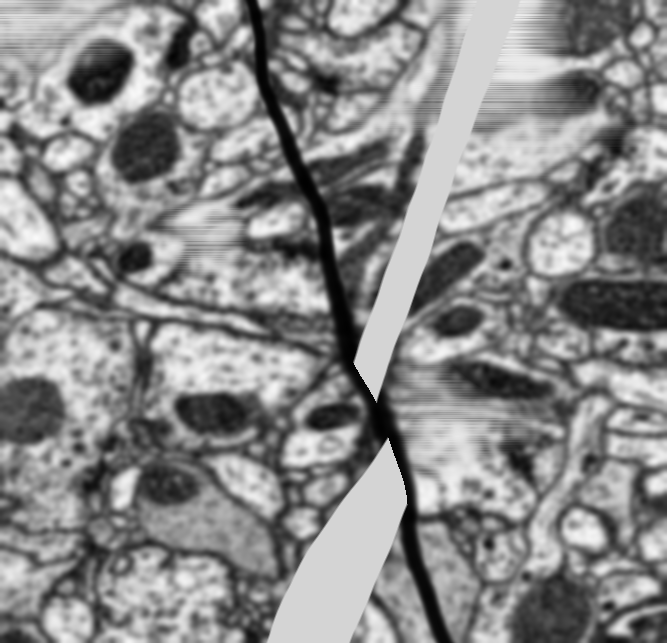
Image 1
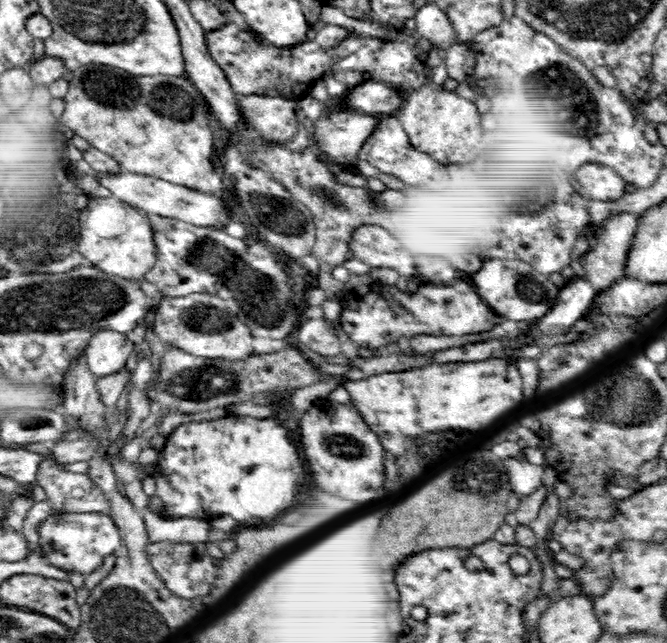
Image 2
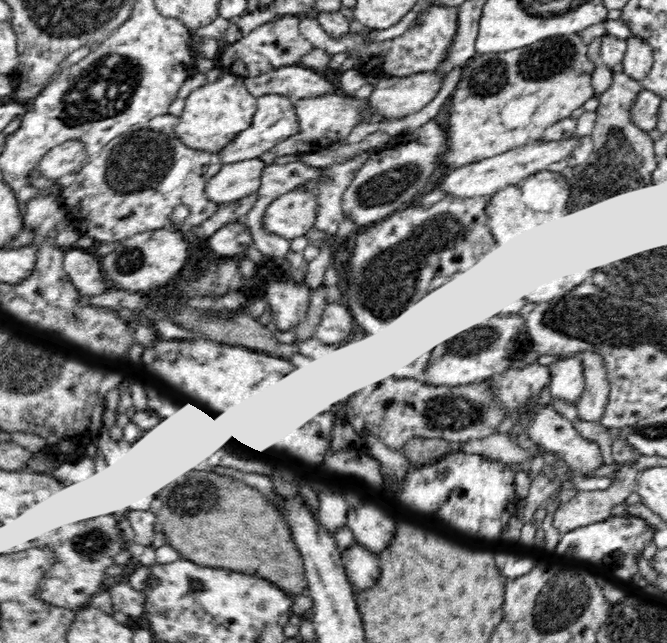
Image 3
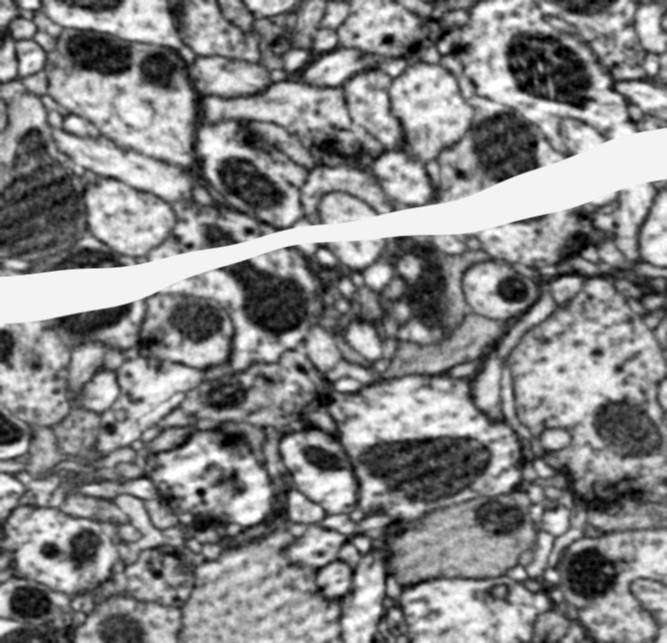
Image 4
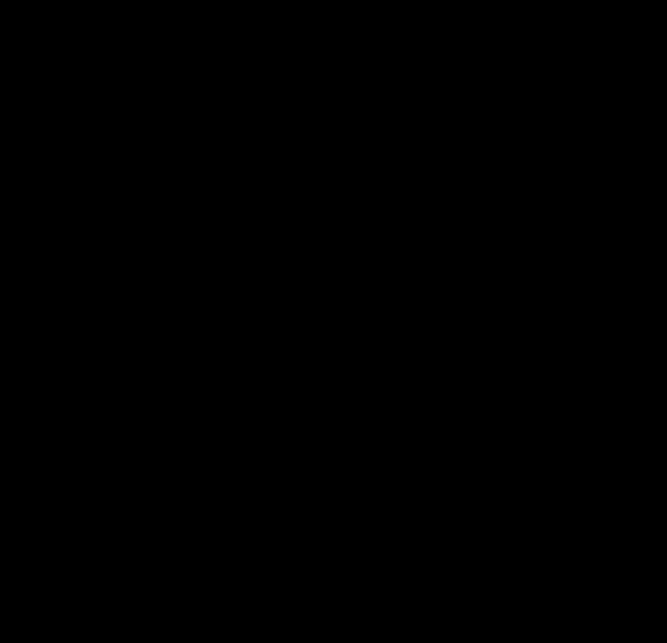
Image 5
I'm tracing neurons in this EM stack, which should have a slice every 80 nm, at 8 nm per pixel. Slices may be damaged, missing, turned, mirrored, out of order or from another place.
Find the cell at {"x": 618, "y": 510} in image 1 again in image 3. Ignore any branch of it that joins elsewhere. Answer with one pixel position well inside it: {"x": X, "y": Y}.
{"x": 585, "y": 508}

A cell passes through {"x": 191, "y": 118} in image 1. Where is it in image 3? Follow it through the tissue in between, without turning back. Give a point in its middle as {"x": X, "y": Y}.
{"x": 213, "y": 116}

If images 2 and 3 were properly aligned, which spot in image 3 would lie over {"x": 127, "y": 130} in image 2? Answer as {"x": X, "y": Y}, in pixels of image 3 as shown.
{"x": 527, "y": 105}

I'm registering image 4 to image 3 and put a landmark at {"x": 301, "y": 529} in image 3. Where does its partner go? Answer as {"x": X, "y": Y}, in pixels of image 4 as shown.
{"x": 395, "y": 541}

